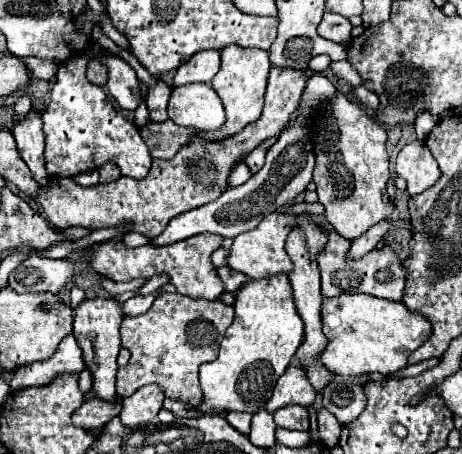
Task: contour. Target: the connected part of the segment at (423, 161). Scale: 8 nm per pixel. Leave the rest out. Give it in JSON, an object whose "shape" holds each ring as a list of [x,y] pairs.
{"shape":[[[413,141],[401,149],[395,161],[395,171],[407,181],[409,195],[423,193],[439,179],[439,167],[423,141]]]}

